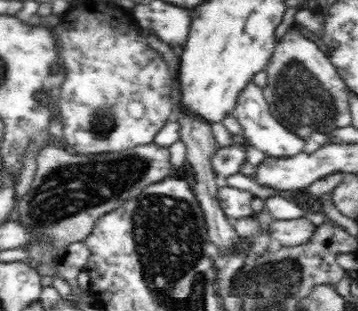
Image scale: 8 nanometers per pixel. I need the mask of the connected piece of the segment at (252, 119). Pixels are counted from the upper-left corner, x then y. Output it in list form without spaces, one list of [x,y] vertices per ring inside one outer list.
[[[251,79],[244,85],[244,89],[240,91],[236,101],[236,107],[231,114],[236,117],[242,126],[240,133],[246,137],[246,143],[263,151],[266,156],[272,158],[287,158],[302,153],[308,148],[304,139],[288,131],[286,127],[276,121],[276,118],[272,116],[272,112],[269,110],[263,89],[251,82]]]

